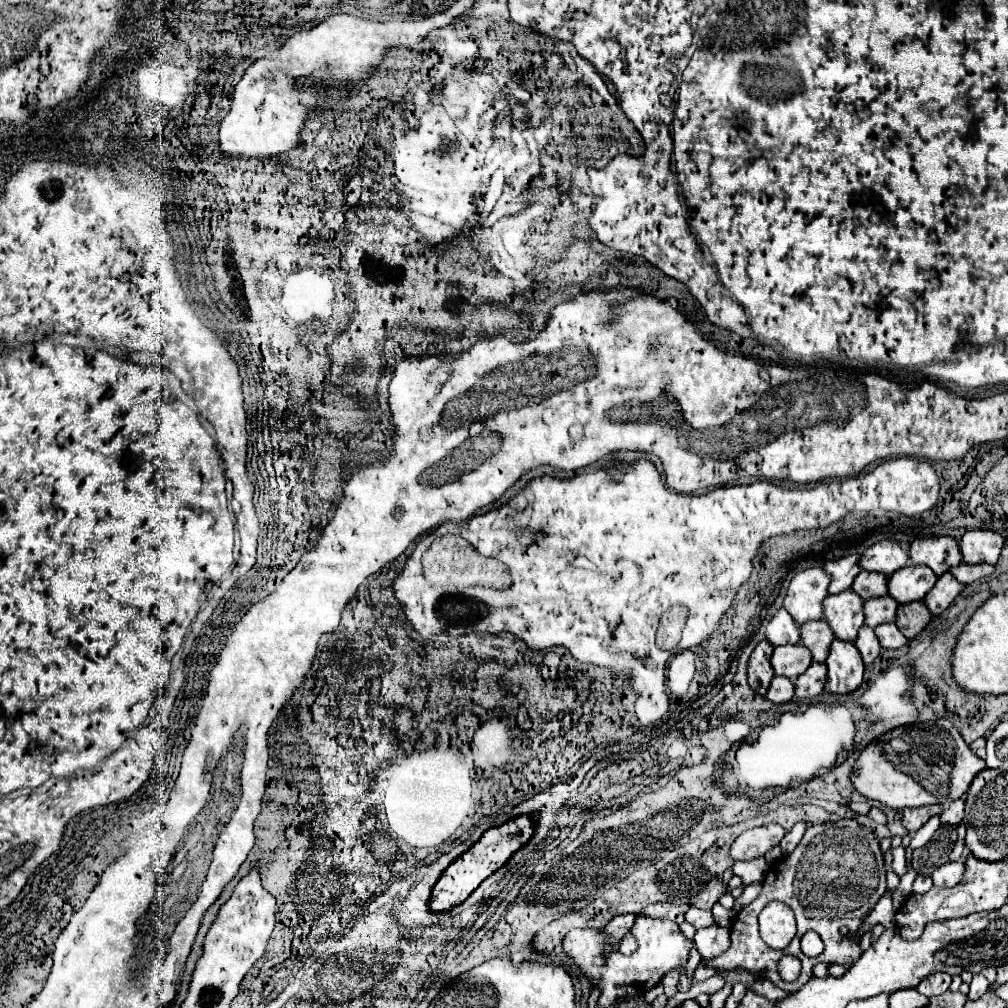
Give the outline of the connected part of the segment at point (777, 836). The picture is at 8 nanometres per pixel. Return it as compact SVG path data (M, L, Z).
M762 825L750 831L744 831L730 849L730 855L734 861L750 861L756 857L766 855L774 845L782 841L786 835L786 829L780 825Z

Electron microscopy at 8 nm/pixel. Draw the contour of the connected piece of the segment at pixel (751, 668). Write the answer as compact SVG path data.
M764 639L752 653L750 661L748 661L748 681L750 681L750 687L760 693L760 695L766 695L768 687L770 687L770 681L774 677L774 669L770 665L770 657L772 657L772 651L774 647Z

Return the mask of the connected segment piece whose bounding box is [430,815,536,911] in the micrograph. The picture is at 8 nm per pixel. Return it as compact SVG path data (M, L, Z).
M518 815L514 819L510 819L508 823L500 825L500 827L492 827L488 829L478 843L474 843L464 855L460 855L438 879L434 891L432 891L432 899L430 899L430 909L432 911L448 911L456 905L460 905L484 879L488 879L494 871L498 871L504 863L508 863L508 859L522 849L530 837L536 831L536 817L534 815Z

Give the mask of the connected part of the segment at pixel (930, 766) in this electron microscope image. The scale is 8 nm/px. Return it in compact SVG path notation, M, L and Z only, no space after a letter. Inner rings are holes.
M940 719L898 727L870 743L856 761L852 783L858 793L890 809L924 807L932 803L946 807L968 791L972 779L984 767L984 759L964 743L958 729L950 721Z

